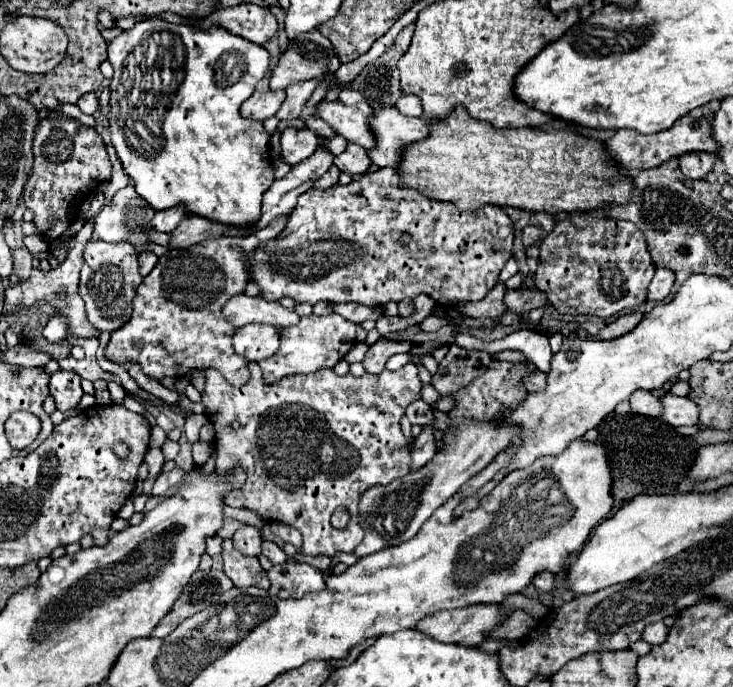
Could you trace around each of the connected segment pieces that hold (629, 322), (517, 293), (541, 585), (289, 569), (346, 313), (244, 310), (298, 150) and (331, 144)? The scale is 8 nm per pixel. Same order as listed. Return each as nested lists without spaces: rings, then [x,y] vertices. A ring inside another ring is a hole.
[[[631,312],[631,314],[619,316],[615,322],[607,324],[605,328],[601,328],[601,330],[599,330],[599,334],[597,334],[597,338],[601,338],[601,340],[619,338],[619,336],[623,336],[623,334],[631,332],[631,330],[641,322],[641,318],[643,318],[643,314],[641,314],[641,312]]]
[[[523,288],[523,290],[509,290],[505,294],[505,306],[507,310],[515,314],[527,314],[533,308],[543,308],[547,304],[547,298],[535,288]]]
[[[541,572],[535,576],[533,586],[537,590],[543,590],[543,592],[553,592],[555,590],[555,576],[551,572]]]
[[[285,562],[281,566],[273,566],[267,576],[271,580],[269,592],[281,598],[317,594],[325,590],[323,572],[305,562]]]
[[[345,302],[345,304],[333,304],[333,312],[341,314],[345,320],[361,324],[365,320],[377,320],[383,316],[381,308],[369,308],[363,304],[355,304],[355,302]]]
[[[245,294],[229,298],[223,308],[223,316],[235,328],[241,328],[251,322],[271,324],[275,328],[287,328],[299,322],[295,310],[287,310],[279,302],[267,302],[263,298],[251,298]]]
[[[285,128],[281,134],[281,158],[289,166],[297,166],[301,160],[317,150],[317,136],[311,130]]]
[[[337,134],[337,136],[329,138],[329,140],[325,142],[325,146],[327,146],[335,156],[337,156],[337,154],[341,154],[341,152],[347,148],[347,140],[345,140],[343,136],[339,136],[339,134]]]

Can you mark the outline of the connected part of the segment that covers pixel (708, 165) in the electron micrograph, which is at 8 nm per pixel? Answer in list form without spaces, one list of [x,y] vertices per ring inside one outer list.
[[[693,152],[693,154],[685,154],[679,158],[681,164],[681,172],[693,180],[703,180],[707,178],[707,174],[713,170],[717,156],[709,154],[709,152]]]

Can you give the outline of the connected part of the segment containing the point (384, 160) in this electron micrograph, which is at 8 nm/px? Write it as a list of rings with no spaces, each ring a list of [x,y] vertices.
[[[395,106],[375,112],[369,124],[377,140],[377,146],[369,150],[369,158],[375,166],[397,168],[403,148],[429,136],[429,124],[423,118],[403,116],[395,110]]]

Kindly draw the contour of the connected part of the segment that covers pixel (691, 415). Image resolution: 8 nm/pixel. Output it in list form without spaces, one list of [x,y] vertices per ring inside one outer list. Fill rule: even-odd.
[[[665,394],[663,398],[663,420],[671,426],[695,426],[699,424],[699,408],[689,398],[677,398]]]

